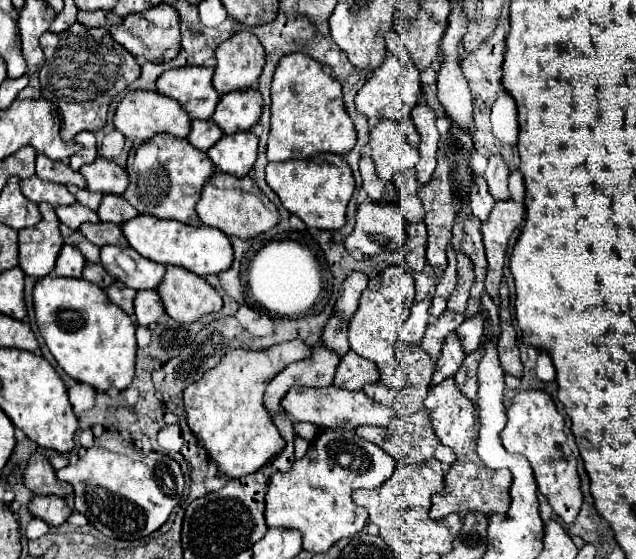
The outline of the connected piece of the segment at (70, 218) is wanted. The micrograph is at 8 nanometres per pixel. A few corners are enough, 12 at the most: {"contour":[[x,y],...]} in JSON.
{"contour":[[78,202],[56,206],[60,222],[78,230],[82,222],[98,222],[98,214]]}

